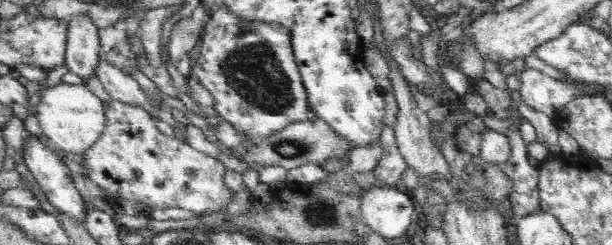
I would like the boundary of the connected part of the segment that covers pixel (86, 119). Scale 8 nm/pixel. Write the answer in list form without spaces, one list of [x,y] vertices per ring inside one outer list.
[[[60,83],[48,87],[42,93],[42,100],[36,116],[43,134],[48,139],[50,138],[53,144],[64,152],[80,155],[91,149],[102,136],[104,129],[107,127],[106,113],[105,103],[85,84]]]

